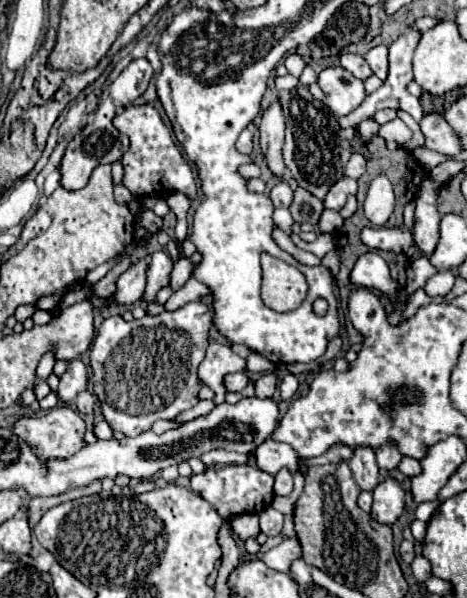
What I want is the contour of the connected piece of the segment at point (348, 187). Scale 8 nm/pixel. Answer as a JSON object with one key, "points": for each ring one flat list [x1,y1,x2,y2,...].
{"points":[[345,177,345,179,337,181,337,183,329,189,329,193,325,195,325,199,323,199,325,209,341,211,343,205,345,205,345,201,347,201,347,195,351,195,351,193,357,193,357,183,355,183,353,179]]}

